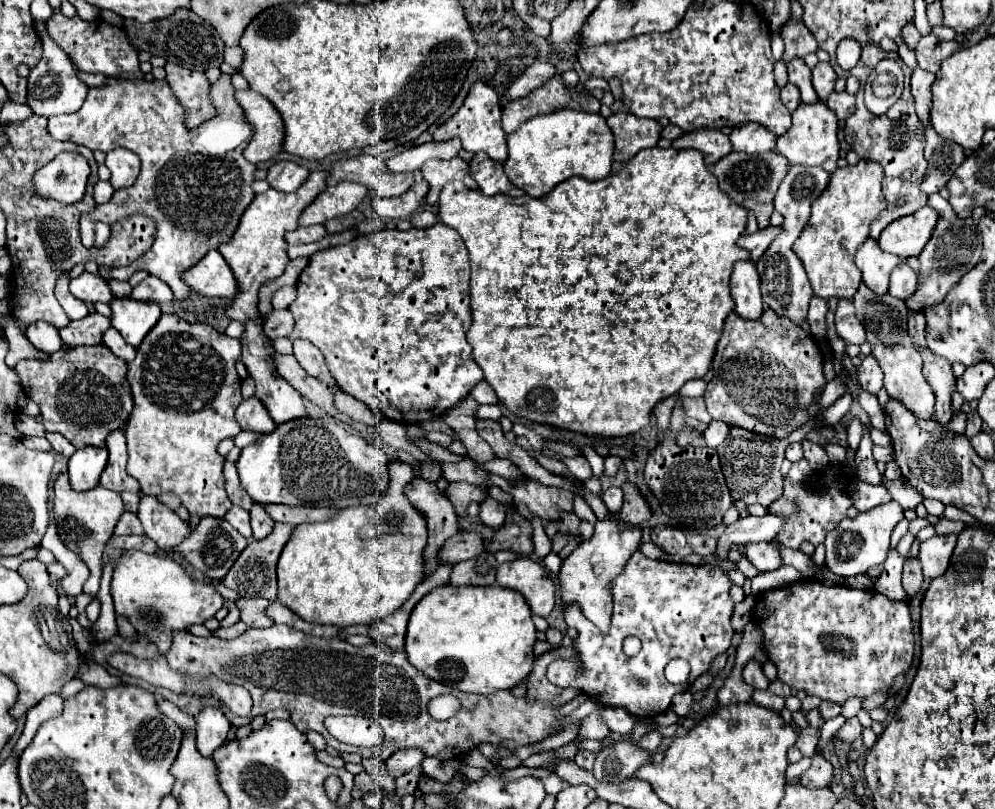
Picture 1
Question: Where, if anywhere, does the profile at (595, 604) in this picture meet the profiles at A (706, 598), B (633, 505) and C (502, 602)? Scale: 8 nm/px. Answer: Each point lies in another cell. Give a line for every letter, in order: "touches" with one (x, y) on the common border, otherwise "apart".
A: touches (612, 603)
B: touches (618, 520)
C: apart

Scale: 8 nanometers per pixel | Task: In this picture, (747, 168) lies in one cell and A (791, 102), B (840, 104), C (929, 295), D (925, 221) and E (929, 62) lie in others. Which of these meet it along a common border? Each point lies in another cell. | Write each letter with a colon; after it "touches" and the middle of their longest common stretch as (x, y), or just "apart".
A: apart
B: apart
C: apart
D: apart
E: apart

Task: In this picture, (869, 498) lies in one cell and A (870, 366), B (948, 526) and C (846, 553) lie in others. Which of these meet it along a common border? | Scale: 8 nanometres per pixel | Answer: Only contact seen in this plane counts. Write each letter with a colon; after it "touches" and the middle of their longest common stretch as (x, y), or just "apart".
A: apart
B: apart
C: touches (875, 506)

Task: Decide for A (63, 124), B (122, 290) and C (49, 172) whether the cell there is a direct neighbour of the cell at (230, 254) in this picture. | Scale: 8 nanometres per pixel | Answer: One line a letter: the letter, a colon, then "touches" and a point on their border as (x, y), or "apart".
A: touches (238, 222)
B: apart
C: apart

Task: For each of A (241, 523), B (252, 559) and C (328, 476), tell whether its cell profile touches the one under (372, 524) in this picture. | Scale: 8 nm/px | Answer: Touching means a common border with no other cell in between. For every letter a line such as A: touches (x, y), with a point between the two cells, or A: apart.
A: apart
B: touches (277, 562)
C: touches (375, 502)

